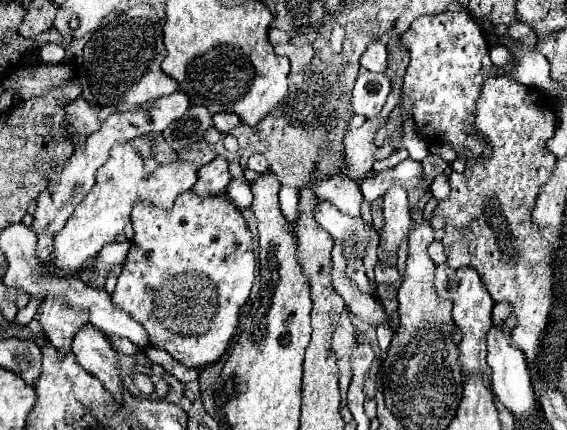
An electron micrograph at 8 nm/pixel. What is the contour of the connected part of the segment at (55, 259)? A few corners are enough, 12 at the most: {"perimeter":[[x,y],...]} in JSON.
{"perimeter":[[119,143],[53,237],[51,265],[79,271],[139,201],[171,209],[197,181],[173,161],[149,173]]}

